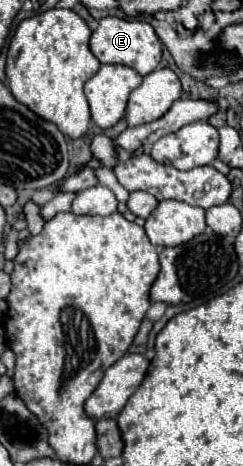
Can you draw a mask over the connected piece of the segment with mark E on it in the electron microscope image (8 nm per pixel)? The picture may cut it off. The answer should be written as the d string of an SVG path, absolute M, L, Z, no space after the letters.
M108 16L100 20L98 30L92 32L90 50L102 64L124 64L134 68L142 76L150 74L160 64L162 58L162 42L148 22L122 20L116 16Z

